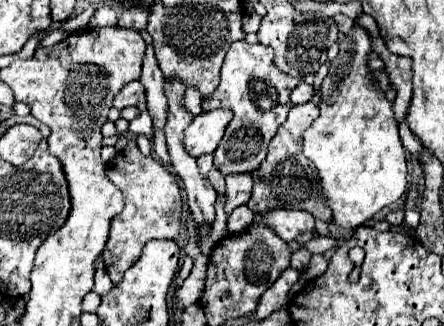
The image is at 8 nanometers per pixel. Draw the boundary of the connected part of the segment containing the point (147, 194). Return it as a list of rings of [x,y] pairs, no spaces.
[[[129,140],[127,148],[117,152],[107,162],[107,178],[119,186],[119,190],[125,196],[125,208],[119,216],[111,220],[109,238],[103,248],[103,262],[105,270],[111,276],[113,284],[119,284],[125,270],[131,268],[139,256],[141,248],[153,240],[175,240],[179,236],[179,220],[183,212],[181,202],[181,188],[177,184],[177,178],[169,172],[167,166],[157,162],[153,156],[143,156],[135,144],[135,140]]]

